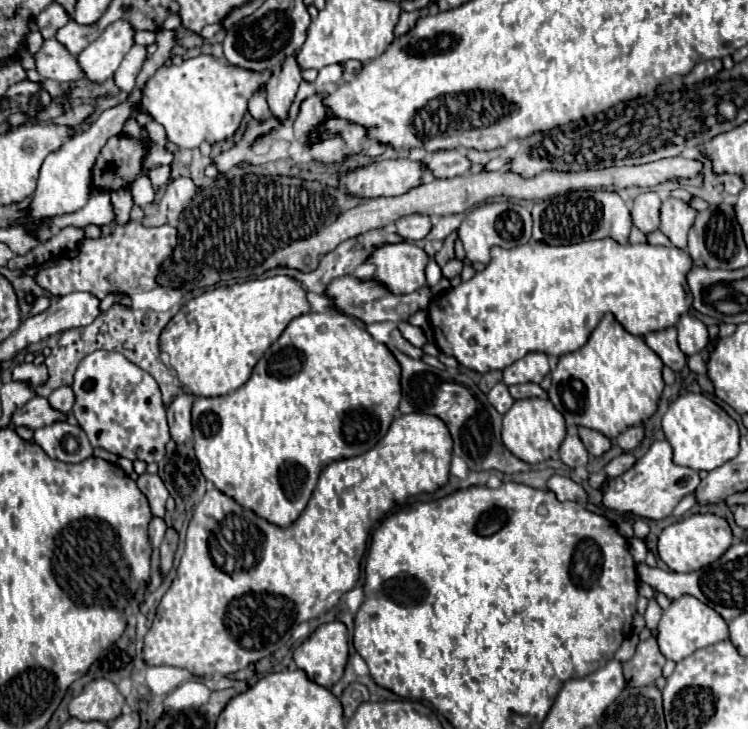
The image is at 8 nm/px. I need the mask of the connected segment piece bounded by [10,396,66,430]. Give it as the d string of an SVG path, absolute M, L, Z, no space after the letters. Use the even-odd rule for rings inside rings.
M36 396L12 414L10 428L26 426L30 430L38 430L38 428L48 426L50 422L56 422L56 420L66 420L66 416L58 414L56 410L50 410L50 404L46 402L46 398Z

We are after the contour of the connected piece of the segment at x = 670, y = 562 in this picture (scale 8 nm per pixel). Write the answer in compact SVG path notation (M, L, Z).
M692 514L662 530L658 538L658 556L674 572L694 572L718 560L732 544L732 530L728 522L714 514Z

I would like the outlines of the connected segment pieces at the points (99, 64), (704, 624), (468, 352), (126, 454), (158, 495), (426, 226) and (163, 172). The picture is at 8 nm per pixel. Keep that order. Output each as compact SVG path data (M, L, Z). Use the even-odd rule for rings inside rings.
M118 20L78 54L78 62L90 82L104 82L114 76L120 62L134 46L134 32L130 22Z
M682 596L682 598L674 600L664 610L656 638L658 638L660 652L670 660L680 662L698 648L706 648L706 646L712 646L712 644L726 640L728 638L728 624L718 612L710 610L710 606L698 602L694 596Z
M604 238L572 246L548 246L544 242L522 244L510 250L494 246L490 254L492 260L482 272L476 272L470 280L460 282L448 292L436 294L428 306L436 346L446 356L456 358L460 366L480 374L504 370L530 352L544 352L548 356L576 352L608 312L616 316L624 330L644 336L674 326L692 306L690 292L686 290L686 274L692 268L692 260L686 250L652 244L618 244L612 238Z
M96 350L78 364L72 390L76 396L72 414L94 448L104 448L128 460L138 458L146 464L164 458L164 448L170 440L166 410L158 384L148 372L118 352Z
M142 474L138 476L138 488L148 498L152 516L164 516L164 504L168 500L168 490L158 474Z
M412 214L406 218L400 218L396 222L396 232L404 238L404 240L420 240L426 238L432 230L432 218L424 216L424 214Z
M160 166L160 168L154 168L154 170L148 170L148 174L150 174L150 180L152 180L152 186L158 188L158 186L168 182L170 168L168 166Z

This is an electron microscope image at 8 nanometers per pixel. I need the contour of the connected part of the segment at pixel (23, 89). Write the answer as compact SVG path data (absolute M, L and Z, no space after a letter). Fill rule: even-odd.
M26 80L26 82L14 84L14 86L4 94L4 98L14 98L14 96L18 96L18 94L34 94L34 92L38 92L38 84Z

